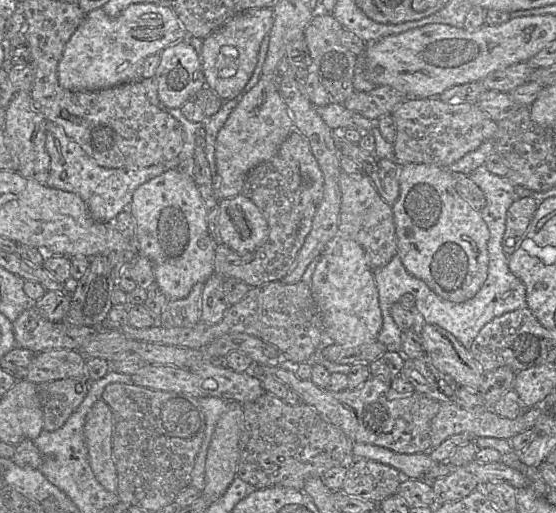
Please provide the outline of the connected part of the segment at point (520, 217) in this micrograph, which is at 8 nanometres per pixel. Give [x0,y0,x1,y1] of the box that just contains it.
[502,197,539,256]

